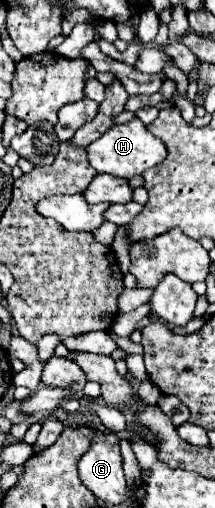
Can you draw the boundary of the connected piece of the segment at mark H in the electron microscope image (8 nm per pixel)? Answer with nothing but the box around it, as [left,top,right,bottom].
[88,118,166,178]

